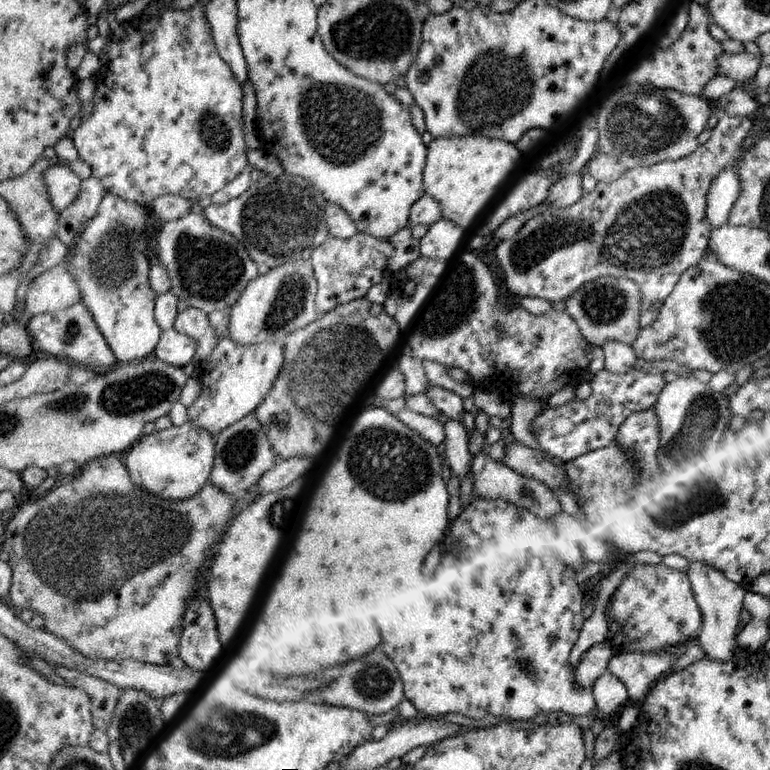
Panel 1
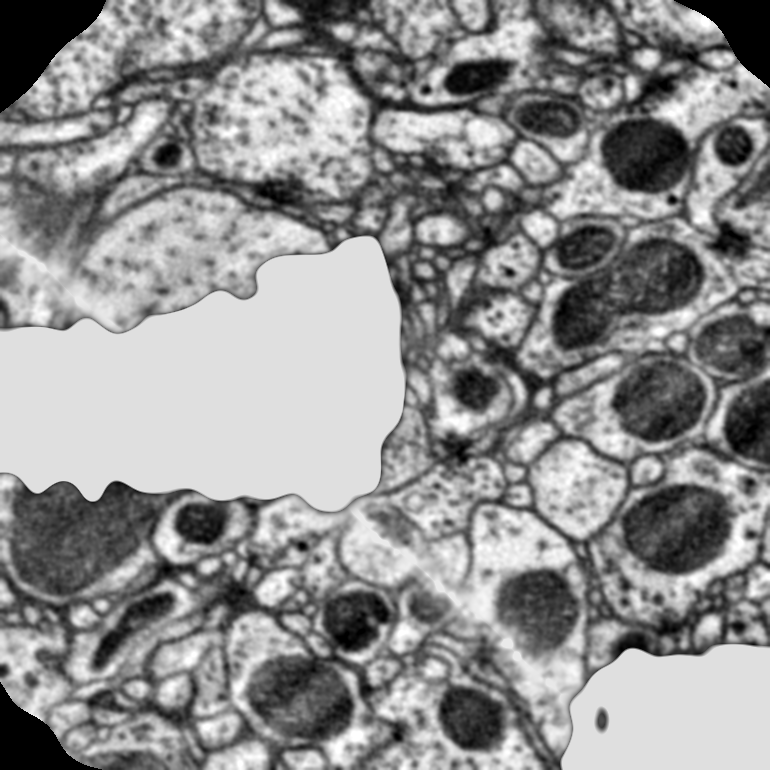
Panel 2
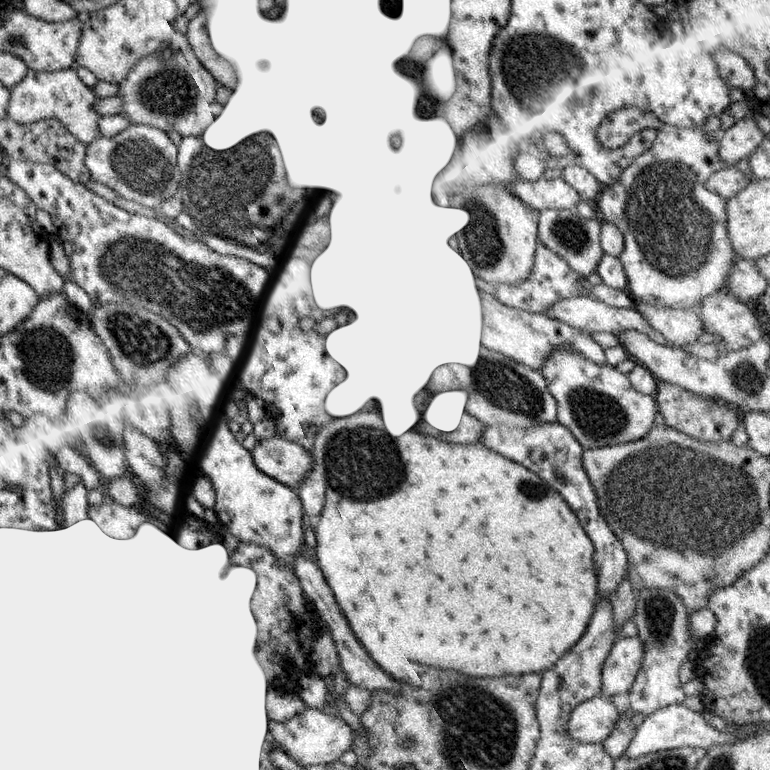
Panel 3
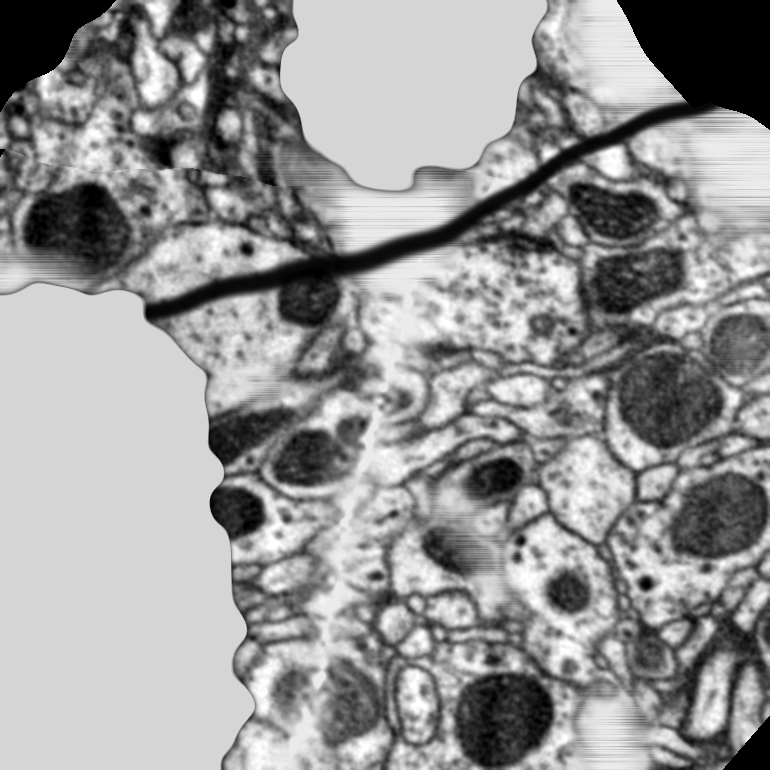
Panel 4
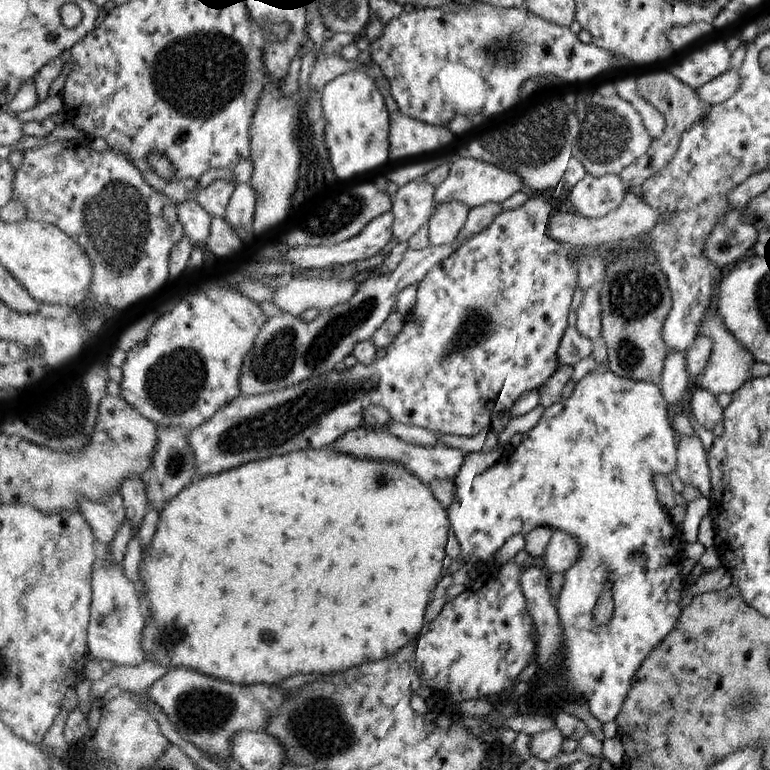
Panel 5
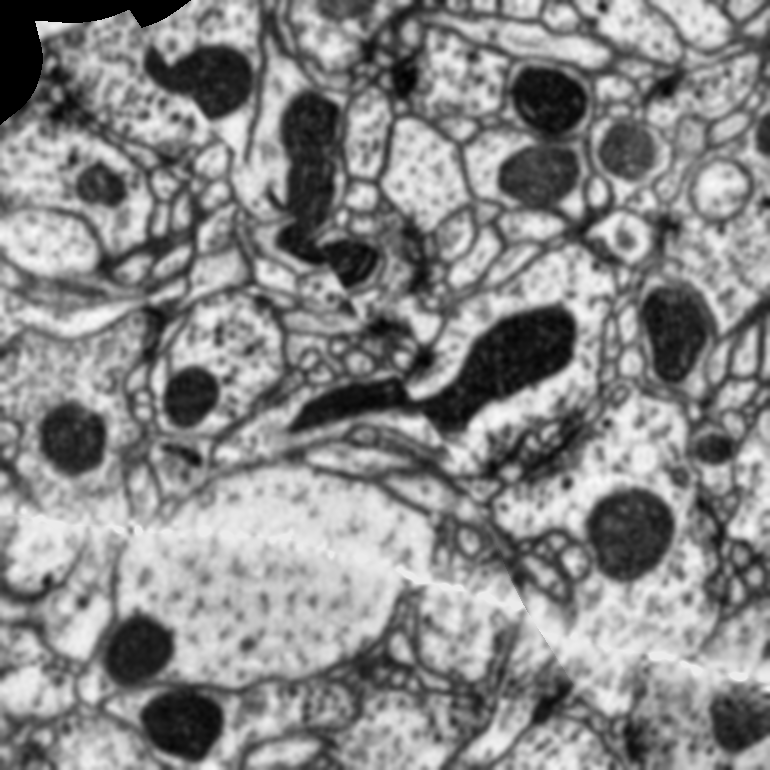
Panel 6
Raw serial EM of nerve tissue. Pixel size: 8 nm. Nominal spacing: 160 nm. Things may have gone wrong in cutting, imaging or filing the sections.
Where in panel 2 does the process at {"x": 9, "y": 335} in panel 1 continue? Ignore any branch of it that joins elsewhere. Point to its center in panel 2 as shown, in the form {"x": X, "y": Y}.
{"x": 172, "y": 694}

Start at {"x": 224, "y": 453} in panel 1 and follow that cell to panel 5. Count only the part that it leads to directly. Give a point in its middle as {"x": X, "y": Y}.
{"x": 288, "y": 350}

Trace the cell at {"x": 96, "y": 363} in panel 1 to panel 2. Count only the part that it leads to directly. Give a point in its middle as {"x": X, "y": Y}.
{"x": 211, "y": 698}

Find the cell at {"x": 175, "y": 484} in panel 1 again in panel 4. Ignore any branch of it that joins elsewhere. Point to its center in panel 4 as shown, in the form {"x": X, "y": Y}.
{"x": 242, "y": 520}

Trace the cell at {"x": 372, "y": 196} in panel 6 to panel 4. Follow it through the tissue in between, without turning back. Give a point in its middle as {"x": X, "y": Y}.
{"x": 530, "y": 501}

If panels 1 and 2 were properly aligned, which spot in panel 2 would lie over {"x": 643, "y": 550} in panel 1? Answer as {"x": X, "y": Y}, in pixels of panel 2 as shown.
{"x": 439, "y": 62}

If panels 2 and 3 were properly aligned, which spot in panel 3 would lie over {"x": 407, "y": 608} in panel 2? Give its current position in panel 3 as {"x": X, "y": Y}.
{"x": 527, "y": 205}

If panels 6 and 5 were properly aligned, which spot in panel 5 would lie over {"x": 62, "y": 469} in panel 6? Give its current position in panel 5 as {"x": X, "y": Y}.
{"x": 45, "y": 429}

